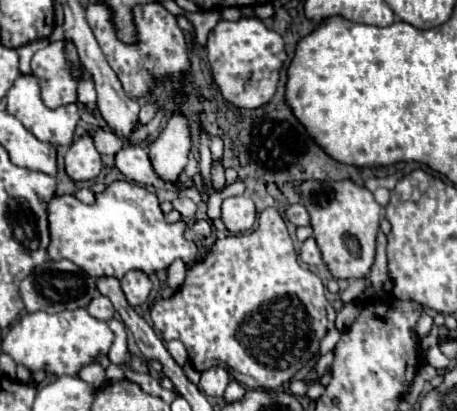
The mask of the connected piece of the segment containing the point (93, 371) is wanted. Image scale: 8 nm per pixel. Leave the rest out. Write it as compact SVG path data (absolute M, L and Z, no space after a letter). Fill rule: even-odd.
M96 363L86 365L84 369L80 369L78 377L84 379L84 381L88 381L92 387L100 387L104 383L104 367L100 367Z

